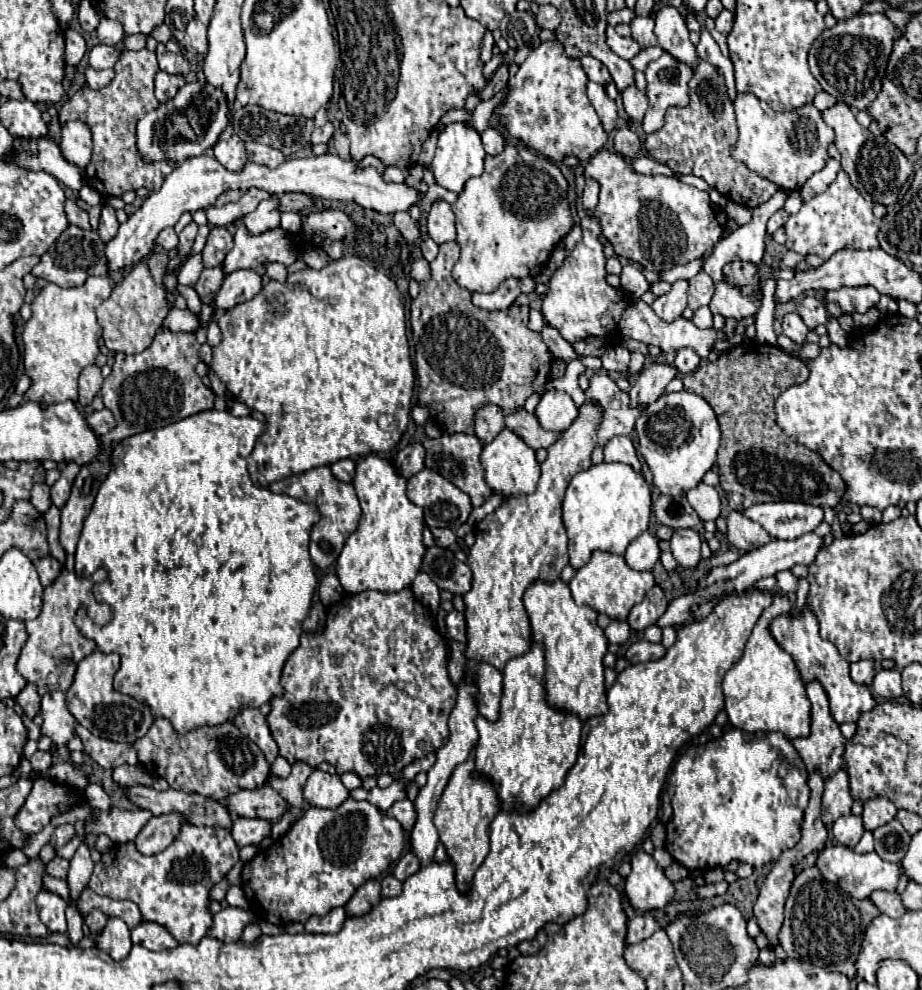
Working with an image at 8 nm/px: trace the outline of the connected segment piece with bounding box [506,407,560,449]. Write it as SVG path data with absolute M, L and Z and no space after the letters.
M520 407L518 411L514 411L512 415L506 417L506 429L516 433L526 445L530 445L532 449L540 449L540 447L550 447L550 443L554 443L554 439L558 439L560 433L550 433L544 431L538 423L538 419L528 413L524 407Z

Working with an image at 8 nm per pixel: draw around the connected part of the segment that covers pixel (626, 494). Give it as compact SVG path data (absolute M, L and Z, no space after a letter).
M600 463L572 477L562 501L562 521L568 533L570 565L584 567L594 551L624 555L626 547L648 529L650 485L624 463Z

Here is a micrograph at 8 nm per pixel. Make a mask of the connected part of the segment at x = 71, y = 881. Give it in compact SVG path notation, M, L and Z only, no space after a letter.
M80 843L76 849L76 855L70 859L70 871L68 871L68 885L70 885L70 899L76 899L80 891L88 885L88 879L92 875L95 863L90 857L90 849L86 843Z

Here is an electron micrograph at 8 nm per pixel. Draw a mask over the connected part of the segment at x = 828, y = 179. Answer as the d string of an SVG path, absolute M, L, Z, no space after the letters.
M828 159L828 163L824 165L824 169L816 171L816 173L802 185L802 189L800 189L802 201L808 201L808 199L812 199L814 195L822 193L822 191L834 181L834 175L836 175L838 171L840 171L840 163L834 161L834 159Z

